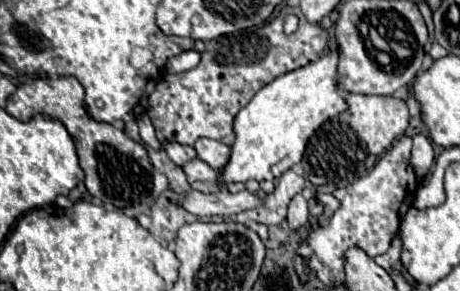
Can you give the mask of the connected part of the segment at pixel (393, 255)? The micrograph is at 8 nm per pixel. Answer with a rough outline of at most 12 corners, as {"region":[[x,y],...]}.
{"region":[[396,234],[389,250],[374,258],[391,273],[400,260],[402,242]]}

